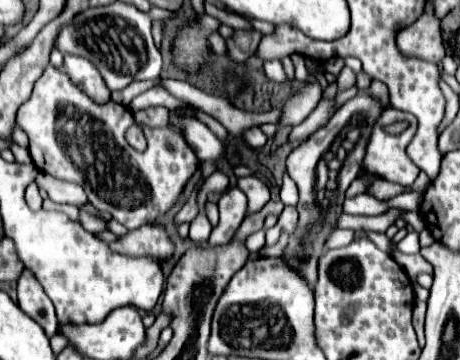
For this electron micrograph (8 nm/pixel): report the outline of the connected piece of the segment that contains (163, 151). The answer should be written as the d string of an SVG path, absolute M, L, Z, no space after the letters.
M51 64L49 68L45 66L43 74L37 78L33 86L31 98L25 104L21 104L17 112L17 126L29 136L29 152L35 166L41 172L45 168L45 174L51 174L59 180L81 184L89 202L99 212L109 212L111 218L123 224L127 230L135 230L163 216L177 202L185 182L199 168L197 156L191 152L191 148L187 148L185 140L171 128L145 128L147 150L137 152L125 140L125 132L131 124L133 114L127 106L121 106L113 100L109 100L107 104L93 104L93 100L89 100L85 92L81 92L63 70L57 70Z

